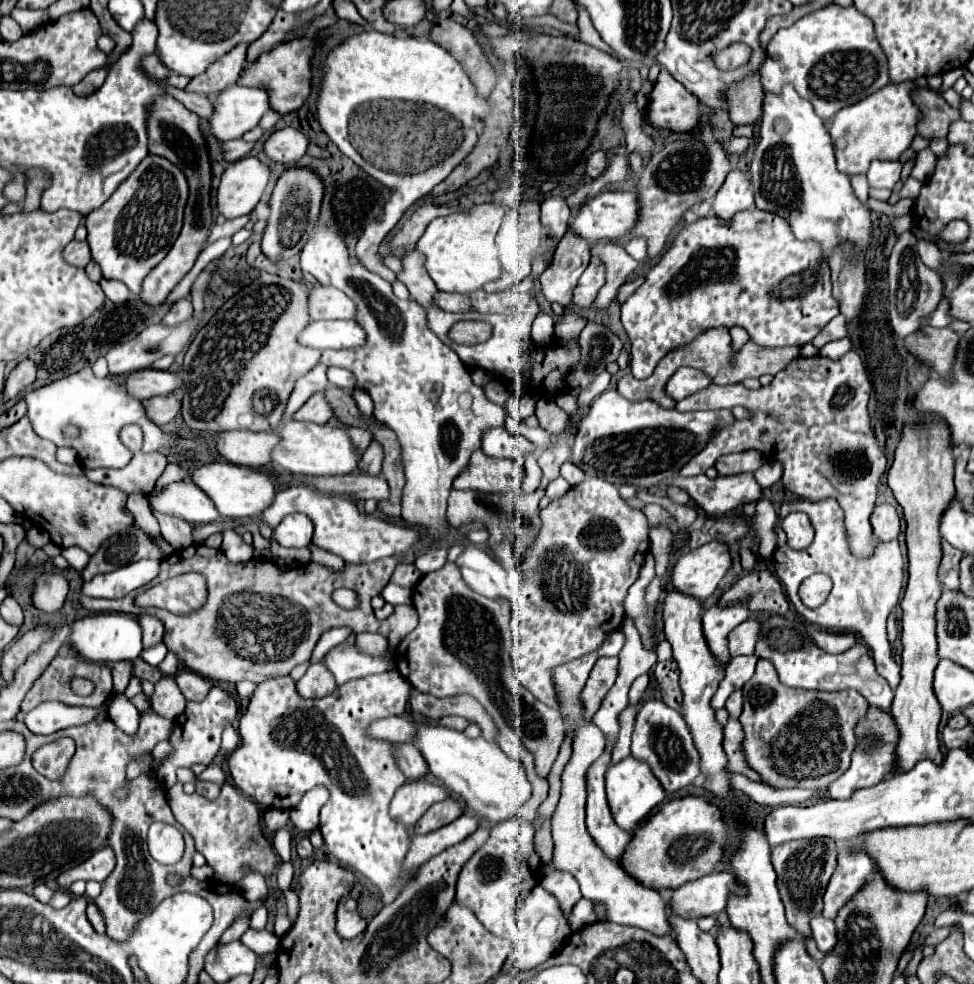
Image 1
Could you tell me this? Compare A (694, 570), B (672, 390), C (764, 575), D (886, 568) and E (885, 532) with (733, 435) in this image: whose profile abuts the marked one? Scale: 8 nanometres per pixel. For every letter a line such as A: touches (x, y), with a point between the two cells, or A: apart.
A: apart
B: touches (693, 393)
C: apart
D: touches (843, 526)
E: touches (870, 522)

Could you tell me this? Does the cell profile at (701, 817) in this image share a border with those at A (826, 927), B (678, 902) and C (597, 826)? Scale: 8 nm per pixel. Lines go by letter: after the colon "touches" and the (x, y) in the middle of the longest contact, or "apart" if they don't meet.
A: apart
B: touches (691, 880)
C: touches (624, 848)

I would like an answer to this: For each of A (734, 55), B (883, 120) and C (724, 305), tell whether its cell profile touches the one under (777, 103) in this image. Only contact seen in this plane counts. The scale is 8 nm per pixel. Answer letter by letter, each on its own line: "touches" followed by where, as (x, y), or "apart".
A: apart
B: touches (834, 152)
C: touches (793, 231)

